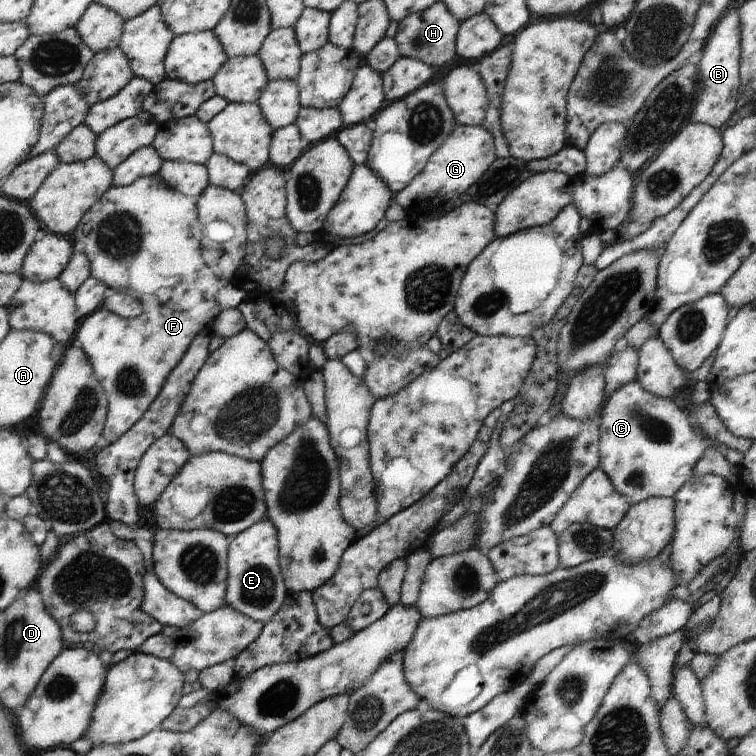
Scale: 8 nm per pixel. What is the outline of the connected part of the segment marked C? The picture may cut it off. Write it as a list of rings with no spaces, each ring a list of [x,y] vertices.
[[[636,379],[623,384],[609,394],[603,402],[600,414],[599,468],[602,469],[614,488],[623,494],[631,505],[650,497],[671,497],[685,483],[691,480],[696,461],[706,448],[713,445],[711,439],[701,437],[692,427],[687,409],[683,410],[672,399],[663,399],[648,392]]]

